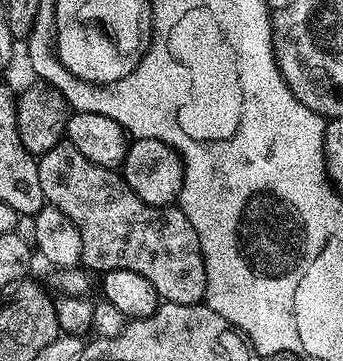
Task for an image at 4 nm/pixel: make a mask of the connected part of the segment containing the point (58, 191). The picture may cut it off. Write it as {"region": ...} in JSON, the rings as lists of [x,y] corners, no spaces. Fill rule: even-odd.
{"region":[[[67,140],[55,144],[51,152],[40,155],[37,158],[37,167],[39,184],[43,184],[46,203],[63,212],[78,229],[82,241],[80,261],[82,267],[86,266],[89,270],[97,270],[96,272],[106,270],[139,272],[139,276],[143,276],[155,287],[158,296],[171,304],[195,306],[205,302],[207,272],[199,236],[195,228],[191,228],[191,220],[187,220],[181,209],[143,204],[143,200],[139,200],[139,196],[131,192],[124,177],[116,169],[87,160],[87,156],[83,156],[83,152],[79,152],[79,148],[75,148]]]}

